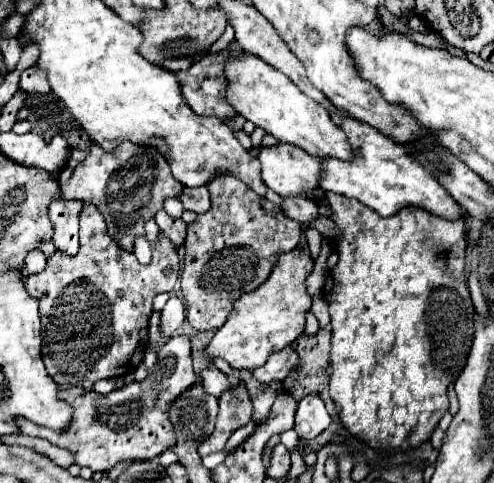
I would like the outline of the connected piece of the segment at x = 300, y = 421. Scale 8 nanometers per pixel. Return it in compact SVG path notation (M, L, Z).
M310 393L304 399L300 399L300 403L298 403L294 431L298 433L298 437L310 441L310 439L318 437L324 429L328 429L330 421L332 419L328 415L328 409L326 409L322 397L318 393Z

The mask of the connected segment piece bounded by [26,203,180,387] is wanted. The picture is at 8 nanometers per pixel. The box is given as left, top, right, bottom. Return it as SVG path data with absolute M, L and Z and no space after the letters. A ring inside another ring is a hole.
M82 203L78 255L54 251L42 273L26 277L28 293L40 299L42 359L48 375L60 387L68 387L86 379L98 381L132 373L148 349L152 301L158 293L174 289L178 271L178 251L162 231L152 247L150 265L142 265L132 251L120 249L108 235L104 215L92 203Z

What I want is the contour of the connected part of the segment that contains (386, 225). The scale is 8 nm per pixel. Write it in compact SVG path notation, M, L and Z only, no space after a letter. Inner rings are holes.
M332 191L326 193L326 201L332 207L330 219L340 231L340 237L336 239L336 251L338 251L338 263L328 271L326 285L324 285L324 299L330 305L330 317L332 317L332 375L330 375L330 395L336 403L338 415L342 425L356 435L360 441L366 441L374 449L394 449L394 447L416 447L430 439L432 429L438 425L440 417L448 411L448 395L446 387L452 383L464 363L466 355L470 351L470 343L474 337L474 305L470 301L470 291L466 285L466 219L444 219L438 215L432 215L430 211L424 211L420 207L404 207L400 213L390 217L380 217L376 211L366 207L364 203L356 199L348 199L344 195L336 195Z

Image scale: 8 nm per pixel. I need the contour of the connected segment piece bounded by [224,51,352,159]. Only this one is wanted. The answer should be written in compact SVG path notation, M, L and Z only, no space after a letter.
M242 51L240 55L232 55L232 59L228 59L224 73L226 99L236 109L236 113L252 121L256 127L262 127L266 133L274 135L280 143L296 145L314 157L352 157L352 149L344 137L344 131L332 123L328 111L304 95L286 75L276 71L272 65L260 61L248 51Z

